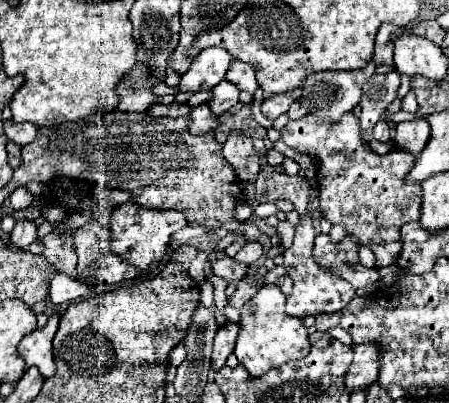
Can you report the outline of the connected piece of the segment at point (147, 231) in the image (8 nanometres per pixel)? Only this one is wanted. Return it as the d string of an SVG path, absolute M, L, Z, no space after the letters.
M127 202L127 204L121 204L113 210L113 216L111 216L111 234L113 234L111 250L117 256L131 262L133 266L147 268L153 260L161 260L161 256L167 250L171 234L185 228L185 226L187 226L187 220L177 210L161 212L161 210L149 210L149 208Z

